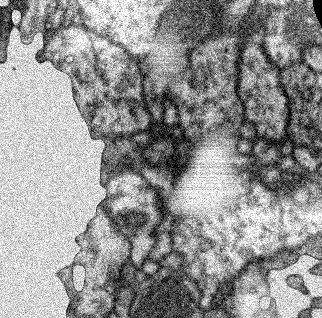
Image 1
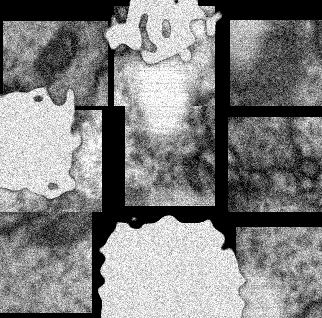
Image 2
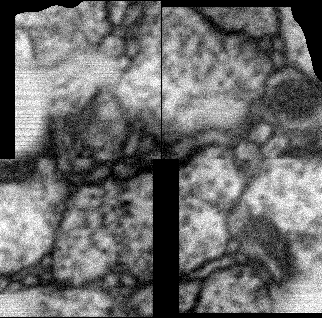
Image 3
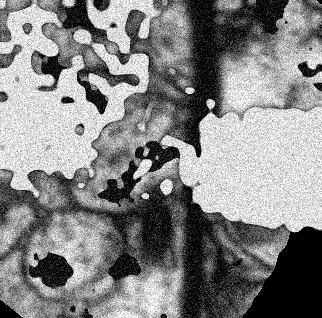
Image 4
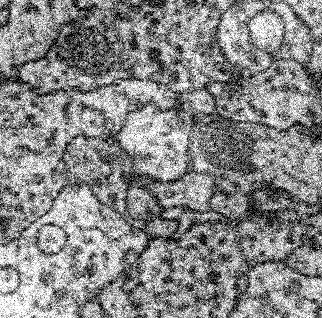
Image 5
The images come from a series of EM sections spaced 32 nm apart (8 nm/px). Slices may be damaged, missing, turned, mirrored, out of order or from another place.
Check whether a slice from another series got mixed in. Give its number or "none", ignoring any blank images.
5

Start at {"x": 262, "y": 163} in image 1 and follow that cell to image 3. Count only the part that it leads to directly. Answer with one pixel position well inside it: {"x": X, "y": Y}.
{"x": 111, "y": 45}

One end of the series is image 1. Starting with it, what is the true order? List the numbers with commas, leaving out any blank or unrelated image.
1, 4, 2, 3

